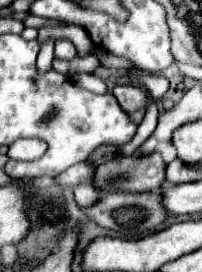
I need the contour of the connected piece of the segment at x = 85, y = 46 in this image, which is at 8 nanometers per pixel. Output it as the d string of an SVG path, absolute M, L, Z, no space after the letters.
M68 25L68 27L40 27L40 35L38 35L38 41L42 43L44 39L48 37L54 37L54 39L70 39L74 41L76 49L78 49L78 55L84 57L90 53L90 49L94 47L88 33L84 31L84 27L80 25Z

